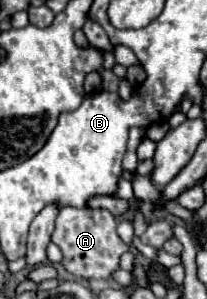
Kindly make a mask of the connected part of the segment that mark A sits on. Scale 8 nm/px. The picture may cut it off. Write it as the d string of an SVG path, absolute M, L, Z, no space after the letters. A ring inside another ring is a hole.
M63 207L57 215L57 225L51 241L61 249L61 265L83 279L109 279L119 269L119 259L129 245L117 235L117 221L107 209L79 209Z

